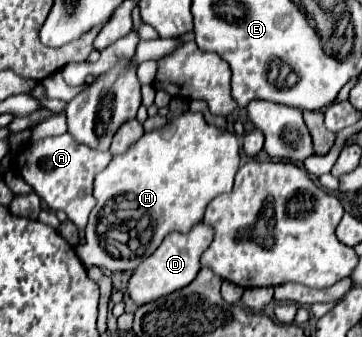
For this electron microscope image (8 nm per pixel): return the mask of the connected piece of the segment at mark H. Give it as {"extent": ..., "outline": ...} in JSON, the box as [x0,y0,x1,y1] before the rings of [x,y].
{"extent":[76,111,240,271],"outline":[[[188,111],[176,115],[162,129],[144,133],[144,137],[130,151],[126,151],[120,157],[114,157],[110,165],[96,175],[96,207],[92,209],[88,219],[86,243],[76,247],[76,253],[82,259],[84,267],[98,265],[108,271],[132,271],[134,267],[138,267],[138,263],[142,263],[142,259],[146,259],[150,253],[158,249],[158,245],[168,233],[188,233],[194,225],[198,225],[204,217],[208,203],[216,195],[230,191],[238,167],[240,145],[236,135],[206,123],[202,113]]]}

